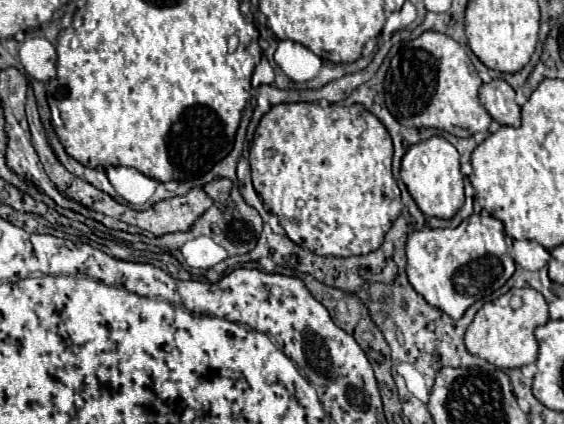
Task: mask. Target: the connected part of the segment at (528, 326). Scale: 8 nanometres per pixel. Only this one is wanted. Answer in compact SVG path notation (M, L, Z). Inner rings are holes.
M512 288L505 296L483 304L483 308L475 314L465 332L465 348L469 354L479 356L501 370L521 368L537 360L537 340L533 336L533 330L547 320L547 302L541 292L533 288Z

